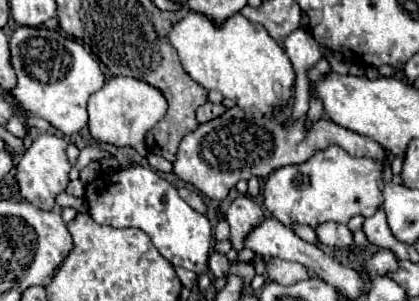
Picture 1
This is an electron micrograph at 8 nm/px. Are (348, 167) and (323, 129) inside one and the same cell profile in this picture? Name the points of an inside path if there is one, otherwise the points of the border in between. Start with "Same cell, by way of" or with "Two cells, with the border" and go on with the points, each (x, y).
Two cells, with the border (283, 168), (284, 166), (303, 164), (314, 152), (319, 152), (333, 145), (339, 146), (354, 158), (364, 157), (384, 162)

